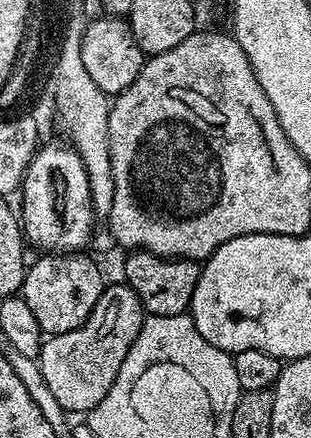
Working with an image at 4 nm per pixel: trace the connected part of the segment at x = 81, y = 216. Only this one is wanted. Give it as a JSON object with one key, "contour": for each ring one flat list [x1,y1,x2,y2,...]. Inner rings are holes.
{"contour":[[48,144,37,147,34,158,24,175,22,193,24,201,18,204,18,219,22,225,25,241,29,245,37,244,44,254,61,252,78,252,89,247,94,235,92,220,94,211,92,204,90,178,87,176,83,158,71,146],[52,176,60,183,56,192,56,200,60,203,60,224,48,224,48,183]]}

